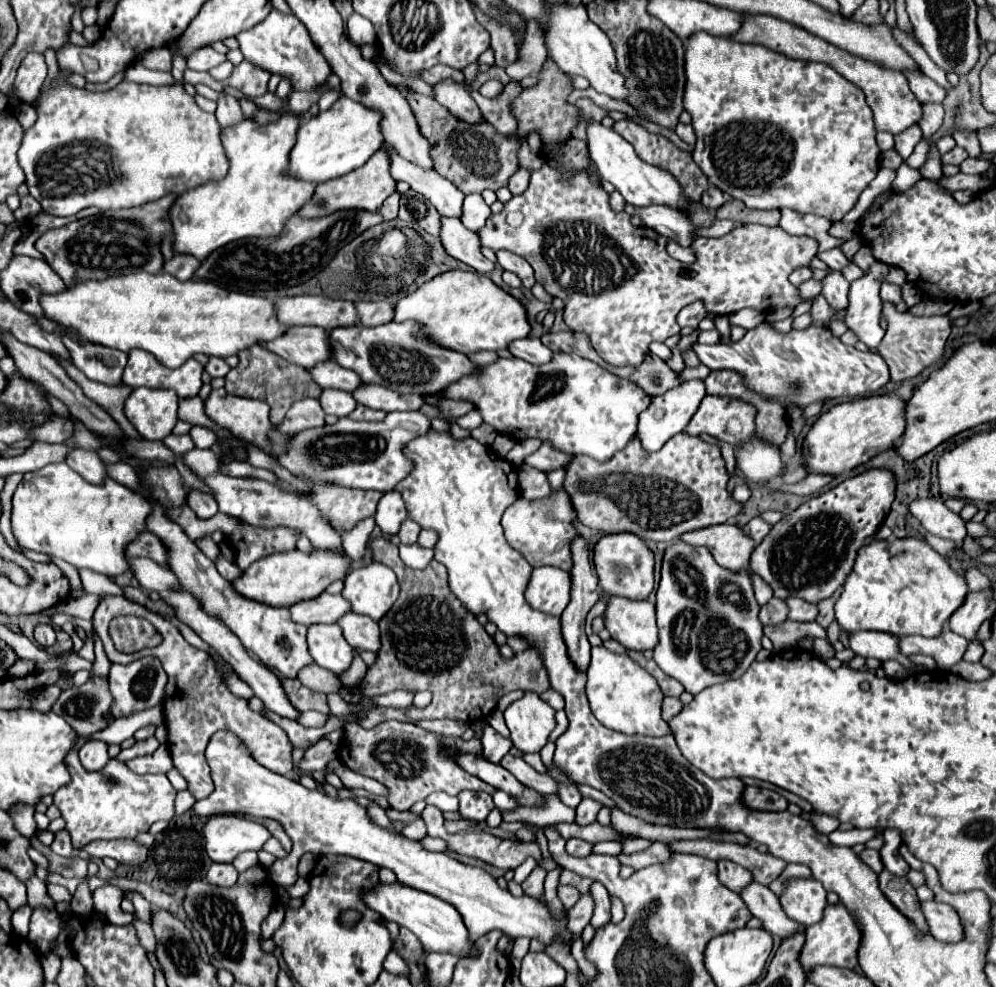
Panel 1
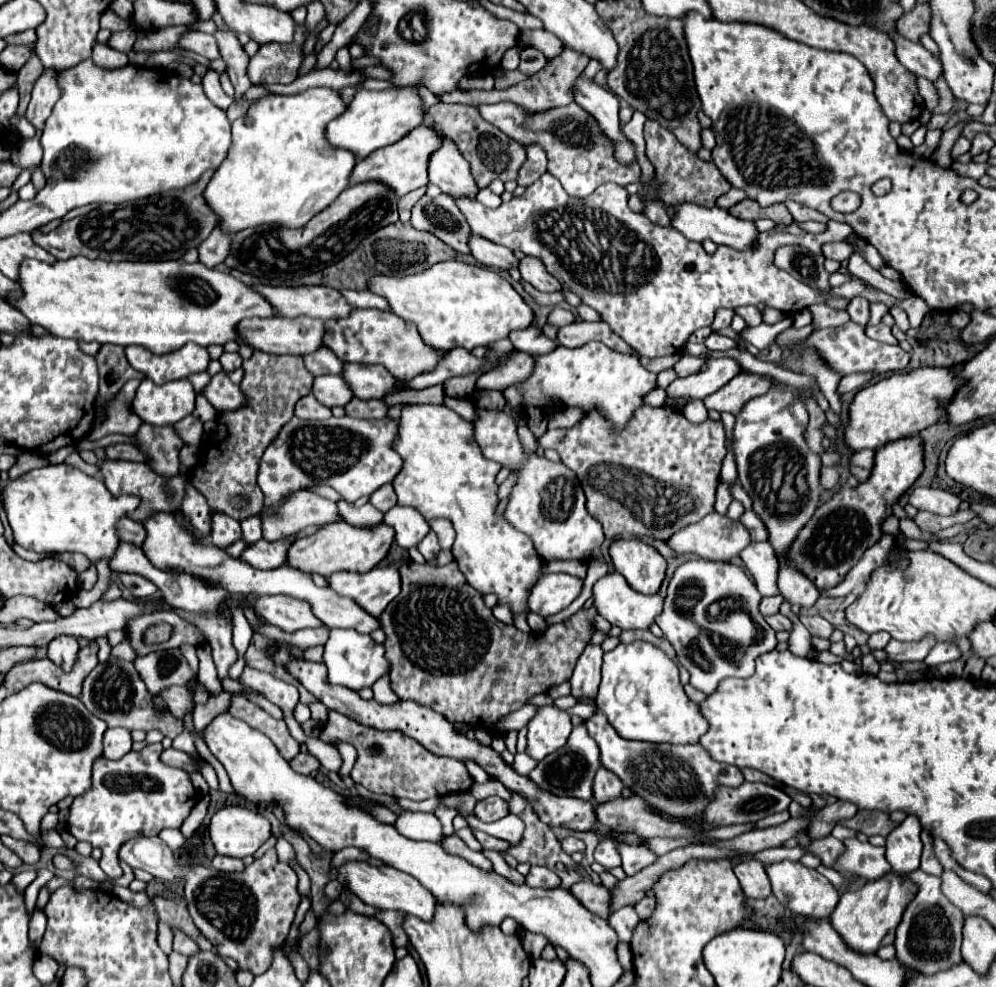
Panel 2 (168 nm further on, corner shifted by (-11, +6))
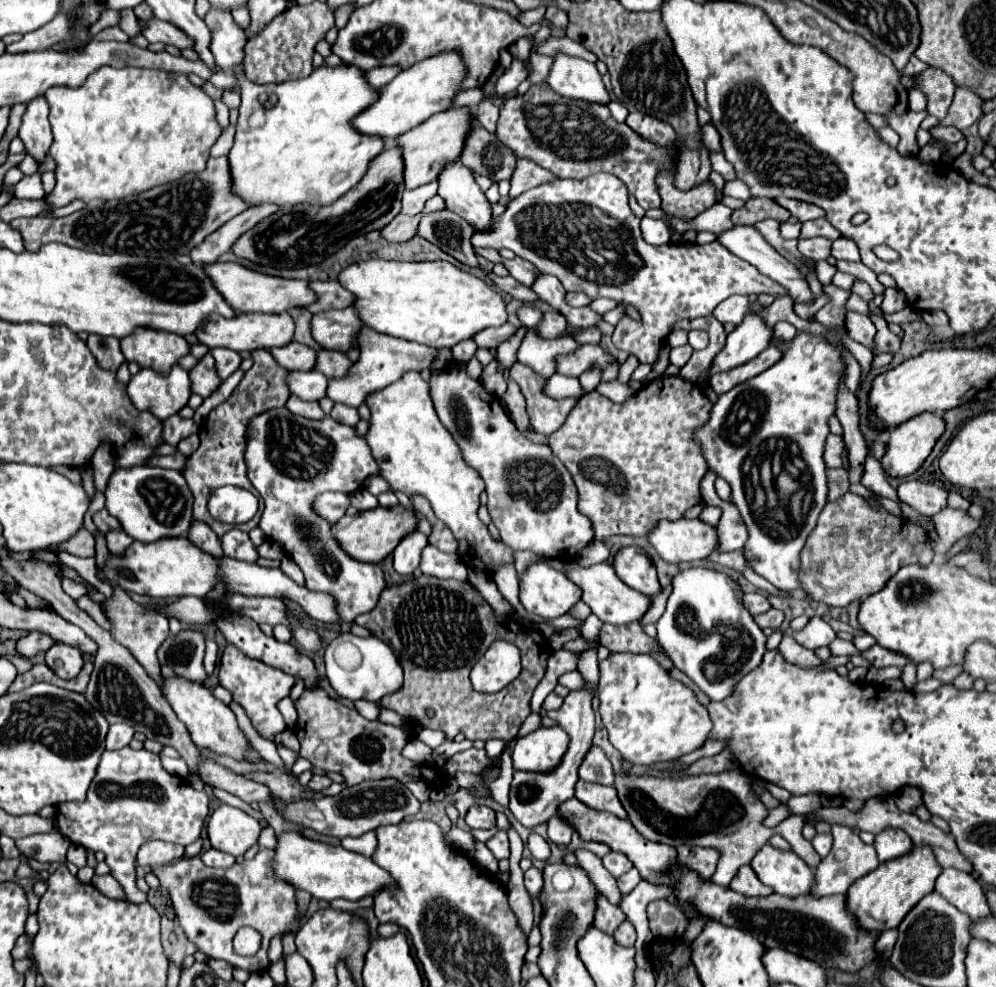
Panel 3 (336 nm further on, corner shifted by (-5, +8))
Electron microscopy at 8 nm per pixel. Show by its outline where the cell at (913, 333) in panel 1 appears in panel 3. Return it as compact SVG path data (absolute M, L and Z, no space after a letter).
M838 261L838 263L836 263L836 267L838 267L838 271L850 273L850 275L854 275L856 279L860 279L860 281L866 281L866 283L872 287L872 291L876 291L876 295L882 295L882 293L884 293L884 285L880 285L880 281L878 281L876 273L874 273L874 271L870 271L870 269L868 269L864 263Z

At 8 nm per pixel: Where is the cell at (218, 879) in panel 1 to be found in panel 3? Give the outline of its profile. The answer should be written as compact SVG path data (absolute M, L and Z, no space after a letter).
M208 849L208 851L204 851L204 853L200 855L200 859L202 859L202 863L204 863L206 867L230 867L230 865L234 865L234 857L228 855L228 853L222 853L222 851L218 851L218 849Z

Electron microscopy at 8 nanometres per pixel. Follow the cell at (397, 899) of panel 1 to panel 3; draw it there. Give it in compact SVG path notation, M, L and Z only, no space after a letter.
M300 831L276 833L276 847L272 857L272 873L276 879L292 885L294 889L306 891L316 899L362 899L366 895L376 895L380 889L392 883L392 877L380 869L372 859L346 851L342 845L328 845L304 837Z

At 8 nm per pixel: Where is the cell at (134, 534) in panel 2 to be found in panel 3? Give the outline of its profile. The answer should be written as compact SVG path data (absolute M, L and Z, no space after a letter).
M106 509L94 513L94 515L92 515L92 521L94 521L94 525L96 525L102 533L106 533L106 531L110 531L110 529L120 529L120 523L116 523L116 519L112 519L112 515L110 515Z

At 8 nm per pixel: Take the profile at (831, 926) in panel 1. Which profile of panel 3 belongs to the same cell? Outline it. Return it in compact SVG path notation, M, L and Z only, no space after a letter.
M918 847L902 857L880 863L874 871L860 877L848 889L848 911L852 911L866 931L886 931L898 927L904 915L920 903L920 899L934 891L934 881L942 873L940 863L930 847Z

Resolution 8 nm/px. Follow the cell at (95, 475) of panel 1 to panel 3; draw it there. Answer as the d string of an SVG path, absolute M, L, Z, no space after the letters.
M162 467L116 469L106 489L106 509L136 541L154 543L166 537L184 537L192 525L192 493L180 471Z

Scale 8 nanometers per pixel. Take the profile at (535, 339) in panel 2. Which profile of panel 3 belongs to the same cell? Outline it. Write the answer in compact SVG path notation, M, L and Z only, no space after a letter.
M506 323L502 327L488 327L484 331L478 331L472 339L476 341L478 347L484 347L484 349L490 349L490 347L498 347L502 341L506 341L512 333L516 331L514 325Z

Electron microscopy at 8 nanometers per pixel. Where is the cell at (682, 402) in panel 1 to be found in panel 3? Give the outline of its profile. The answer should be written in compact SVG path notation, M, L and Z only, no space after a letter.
M746 315L740 325L728 335L726 347L714 357L712 361L712 375L716 371L728 371L732 367L738 367L750 359L754 359L758 353L762 353L768 343L772 341L774 329L766 325L766 321L760 315Z

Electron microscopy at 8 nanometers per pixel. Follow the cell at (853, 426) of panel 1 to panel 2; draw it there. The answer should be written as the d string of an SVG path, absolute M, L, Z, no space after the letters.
M920 367L910 373L894 373L870 387L864 387L856 393L850 405L844 441L852 451L876 451L890 441L912 437L944 417L944 407L958 387L960 379L954 371L942 367Z

